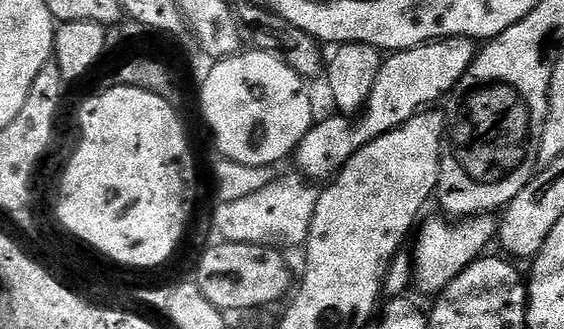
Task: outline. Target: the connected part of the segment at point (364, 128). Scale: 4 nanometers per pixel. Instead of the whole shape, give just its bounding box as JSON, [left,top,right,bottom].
[294,37,477,183]

